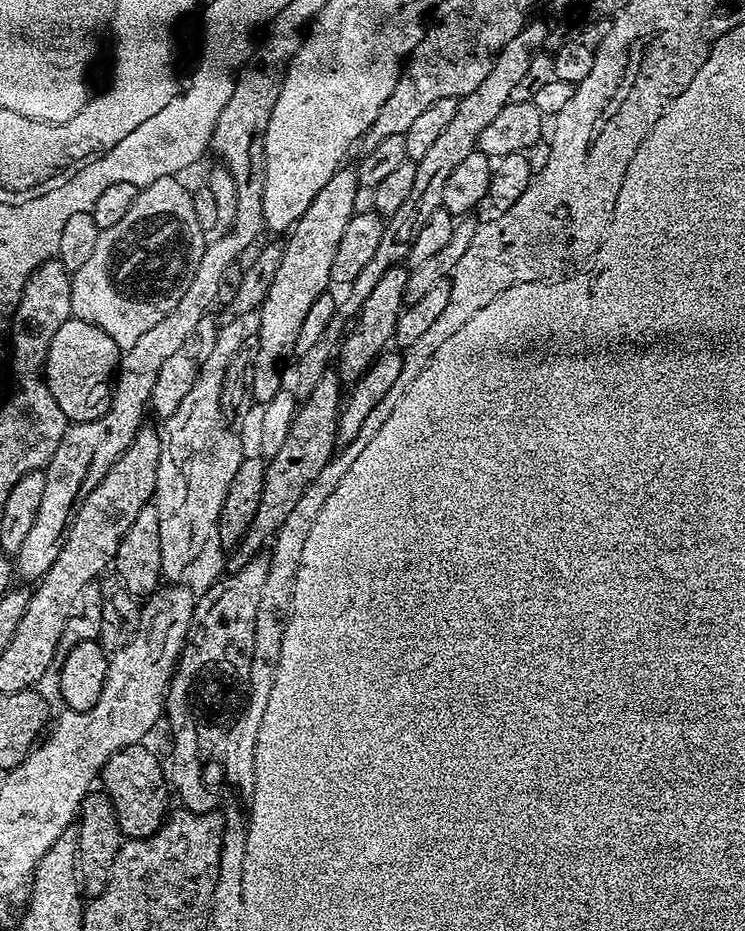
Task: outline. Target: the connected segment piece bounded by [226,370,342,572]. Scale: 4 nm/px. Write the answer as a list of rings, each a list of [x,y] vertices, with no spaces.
[[[329,370],[326,374],[322,374],[310,398],[297,407],[296,417],[290,426],[290,434],[286,434],[286,443],[282,445],[282,450],[278,450],[278,454],[274,454],[267,461],[266,482],[262,490],[262,502],[258,502],[258,514],[254,514],[250,530],[229,555],[233,556],[229,558],[226,566],[228,572],[242,570],[242,566],[246,566],[246,562],[250,562],[253,556],[259,556],[265,551],[266,545],[275,537],[282,522],[286,522],[290,510],[294,510],[298,498],[306,494],[306,486],[310,486],[310,482],[314,482],[314,478],[318,478],[318,474],[322,474],[332,461],[338,448],[336,431],[342,409],[340,384],[342,385],[341,377],[335,371]]]

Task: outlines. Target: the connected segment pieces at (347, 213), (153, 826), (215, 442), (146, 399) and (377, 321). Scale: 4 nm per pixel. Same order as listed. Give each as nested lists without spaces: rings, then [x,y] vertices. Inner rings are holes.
[[[341,166],[314,194],[314,202],[306,206],[306,214],[297,220],[287,237],[288,244],[283,245],[282,262],[278,262],[278,274],[274,274],[274,282],[270,285],[270,294],[261,302],[258,309],[260,316],[260,349],[258,362],[254,366],[253,401],[263,406],[282,390],[280,375],[284,372],[284,363],[293,359],[296,352],[298,334],[302,331],[302,322],[311,304],[323,292],[329,291],[332,279],[330,266],[334,266],[334,253],[338,251],[338,242],[342,239],[342,230],[346,230],[346,222],[356,211],[356,191],[360,189],[360,178],[355,167]]]
[[[144,742],[131,744],[110,754],[102,773],[102,788],[116,807],[120,831],[125,837],[134,840],[145,840],[147,836],[153,836],[164,825],[170,812],[170,780],[166,775],[165,765],[164,768],[160,765],[159,758],[146,745]]]
[[[220,324],[218,342],[214,342],[214,350],[210,358],[206,358],[206,366],[194,378],[194,386],[186,398],[182,398],[178,410],[167,417],[165,428],[162,428],[162,447],[158,462],[158,478],[156,479],[156,495],[154,503],[158,510],[158,538],[162,542],[162,576],[165,581],[176,582],[180,575],[199,558],[208,543],[213,543],[216,525],[220,522],[222,502],[226,502],[226,490],[230,490],[238,466],[242,466],[246,449],[235,432],[233,425],[222,410],[222,388],[226,372],[234,354],[238,354],[244,345],[246,329],[240,324]]]
[[[238,208],[233,228],[223,232],[226,233],[214,241],[211,239],[205,245],[198,270],[195,271],[190,286],[186,288],[185,294],[182,294],[182,299],[174,306],[174,310],[162,318],[153,329],[146,330],[145,334],[134,342],[134,346],[125,349],[121,355],[117,374],[113,379],[112,396],[128,396],[124,404],[136,404],[136,396],[140,396],[140,408],[132,408],[132,412],[140,412],[143,417],[147,417],[155,379],[158,378],[163,363],[182,346],[183,342],[186,342],[188,335],[196,332],[198,322],[209,313],[208,308],[215,305],[219,283],[225,269],[239,261],[242,258],[241,254],[257,243],[252,237],[252,228],[248,228],[248,212],[244,212],[244,208]]]
[[[404,266],[386,270],[386,274],[382,274],[382,278],[374,285],[374,290],[370,290],[370,298],[366,298],[366,302],[362,302],[359,313],[340,346],[338,372],[345,381],[355,382],[370,367],[373,360],[378,359],[393,343],[398,318],[404,313],[406,307],[404,295],[406,294],[408,273],[409,269]]]

